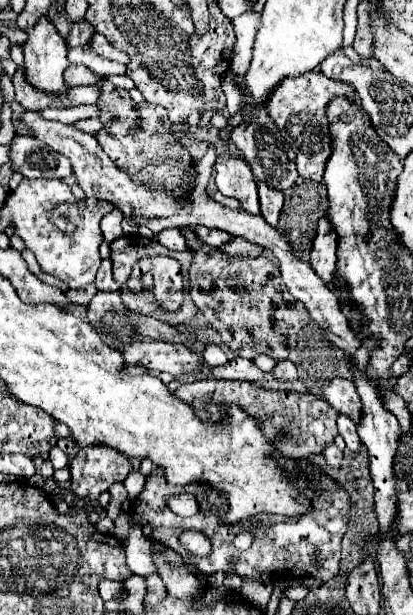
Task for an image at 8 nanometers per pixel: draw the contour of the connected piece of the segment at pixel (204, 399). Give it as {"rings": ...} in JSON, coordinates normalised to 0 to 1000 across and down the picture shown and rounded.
{"rings":[[[499,615],[465,624],[446,624],[421,637],[441,654],[470,663],[479,680],[489,686],[533,686],[533,670],[523,660],[586,660],[605,676],[634,680],[634,699],[644,699],[649,712],[663,712],[673,699],[692,699],[702,712],[673,725],[688,741],[702,745],[746,745],[755,738],[775,738],[794,722],[809,719],[818,696],[814,696],[814,676],[818,670],[780,647],[751,644],[751,641],[722,641],[697,634],[649,634],[620,621],[586,621],[586,618],[523,618]]]}

